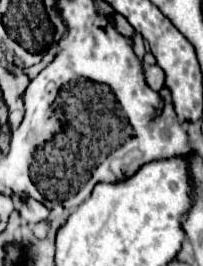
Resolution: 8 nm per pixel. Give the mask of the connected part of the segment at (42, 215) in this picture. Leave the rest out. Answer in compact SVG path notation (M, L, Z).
M23 197L23 199L21 199L21 209L19 209L19 213L21 213L23 219L37 223L37 221L47 219L49 209L47 209L45 205L41 205L39 201L31 199L31 197Z

